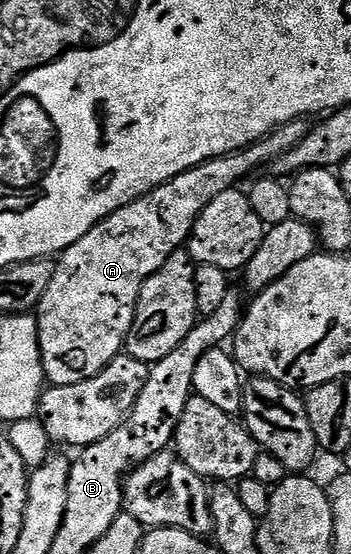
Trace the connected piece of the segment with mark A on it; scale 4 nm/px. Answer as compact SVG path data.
M305 119L293 120L281 124L264 139L257 140L255 144L249 144L238 152L229 152L227 156L206 160L200 166L172 178L167 184L161 184L148 194L136 198L128 206L116 210L92 230L88 230L84 238L65 248L57 257L52 282L48 282L48 290L44 290L36 309L38 345L46 380L54 386L72 386L100 374L100 370L107 368L126 347L126 335L130 333L143 282L156 274L156 270L164 266L167 258L189 241L192 226L204 206L208 206L208 202L212 202L216 194L235 187L239 183L237 180L244 179L257 164L265 165L282 152L287 152L289 148L299 144L307 131L308 124Z

